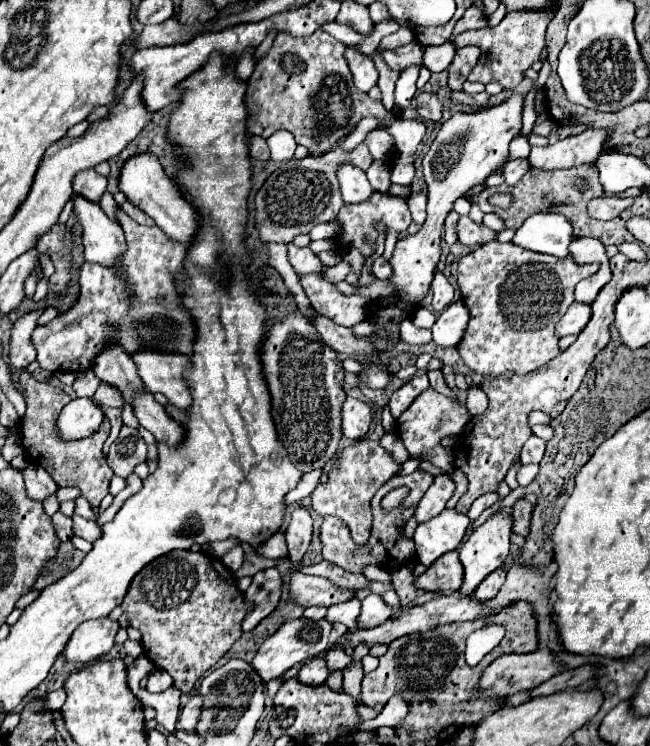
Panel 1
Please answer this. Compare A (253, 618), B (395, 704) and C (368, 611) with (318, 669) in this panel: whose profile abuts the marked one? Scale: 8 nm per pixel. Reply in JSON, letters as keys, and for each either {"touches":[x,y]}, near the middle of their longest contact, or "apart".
{"A":"apart","B":"apart","C":"apart"}

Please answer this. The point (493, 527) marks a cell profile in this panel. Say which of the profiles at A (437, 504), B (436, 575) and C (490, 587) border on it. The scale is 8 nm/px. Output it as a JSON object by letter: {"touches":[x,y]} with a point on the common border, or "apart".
{"A":"apart","B":{"touches":[462,566]},"C":{"touches":[485,577]}}

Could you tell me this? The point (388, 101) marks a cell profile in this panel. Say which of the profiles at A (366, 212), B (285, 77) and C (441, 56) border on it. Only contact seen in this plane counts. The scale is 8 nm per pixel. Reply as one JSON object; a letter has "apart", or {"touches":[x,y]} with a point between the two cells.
{"A":"apart","B":{"touches":[385,107]},"C":"apart"}

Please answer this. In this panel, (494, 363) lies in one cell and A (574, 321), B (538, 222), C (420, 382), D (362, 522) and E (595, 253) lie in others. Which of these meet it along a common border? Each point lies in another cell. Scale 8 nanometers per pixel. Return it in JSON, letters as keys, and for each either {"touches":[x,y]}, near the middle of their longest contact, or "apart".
{"A":{"touches":[559,320]},"B":{"touches":[538,251]},"C":"apart","D":"apart","E":{"touches":[583,262]}}

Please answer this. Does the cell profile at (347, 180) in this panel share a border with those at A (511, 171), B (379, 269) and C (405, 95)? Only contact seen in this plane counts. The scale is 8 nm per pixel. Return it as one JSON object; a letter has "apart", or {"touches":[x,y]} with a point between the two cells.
{"A":"apart","B":"apart","C":"apart"}

